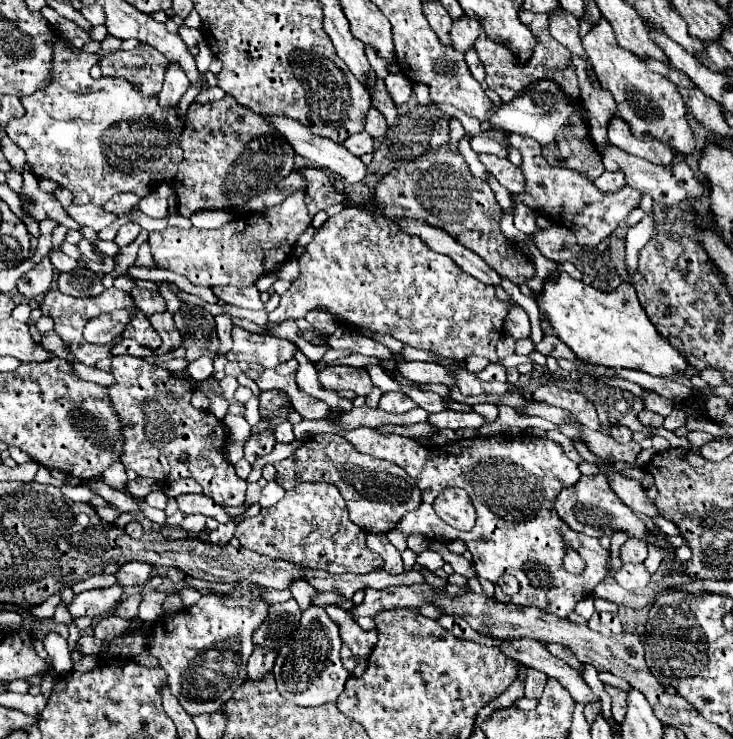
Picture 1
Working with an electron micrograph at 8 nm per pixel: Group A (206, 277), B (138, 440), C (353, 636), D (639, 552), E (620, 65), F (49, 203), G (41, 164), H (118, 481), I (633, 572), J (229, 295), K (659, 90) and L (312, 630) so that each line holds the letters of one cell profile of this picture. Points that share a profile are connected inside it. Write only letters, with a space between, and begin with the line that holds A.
A
B
C
D
E K
F
G
H
I
J
L

